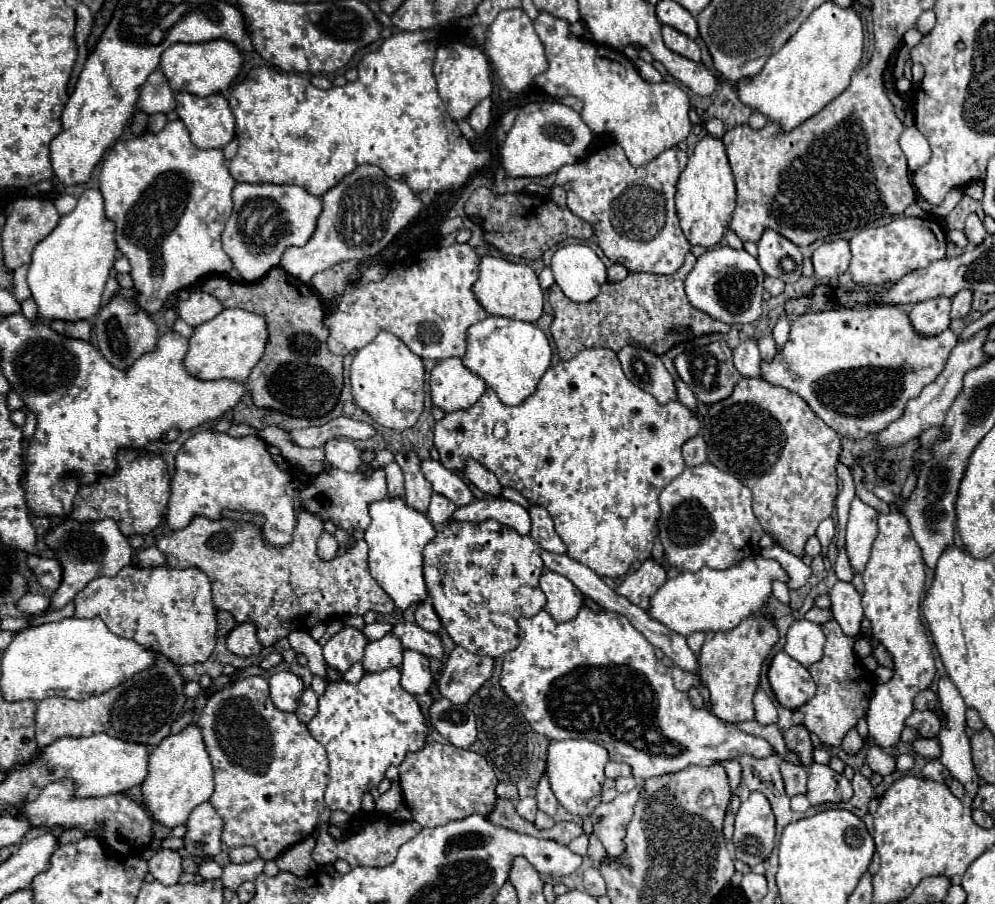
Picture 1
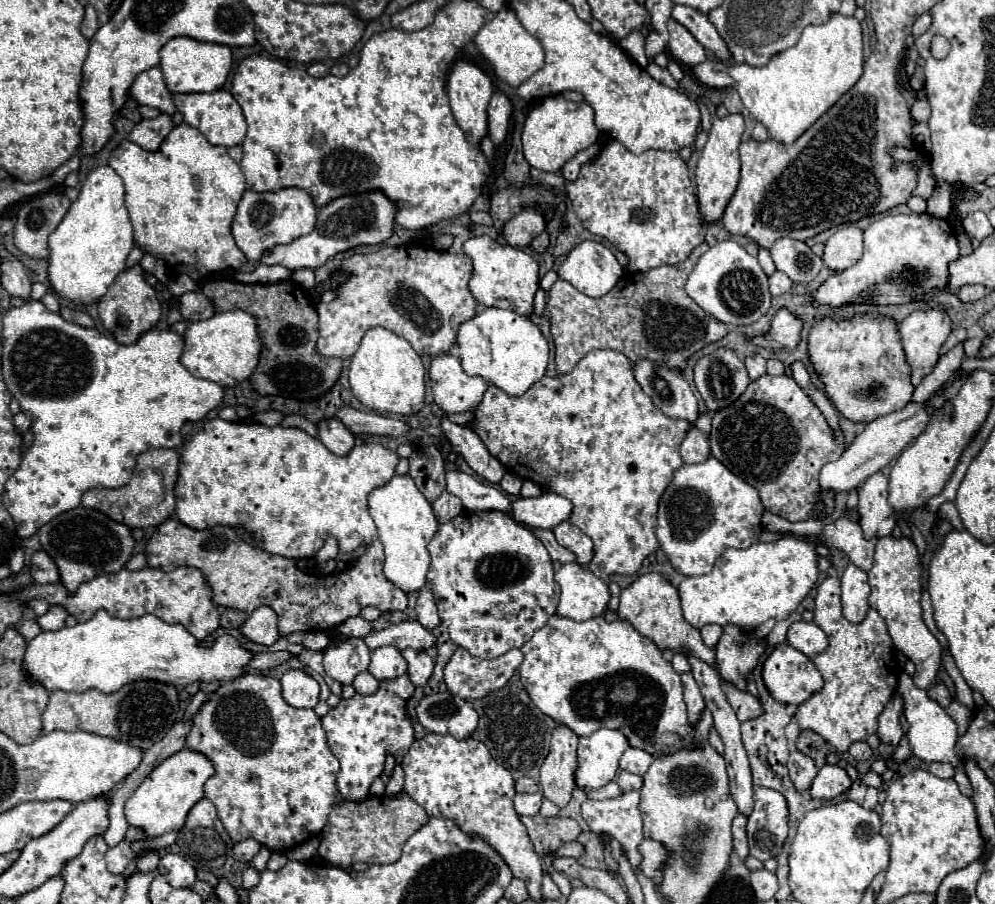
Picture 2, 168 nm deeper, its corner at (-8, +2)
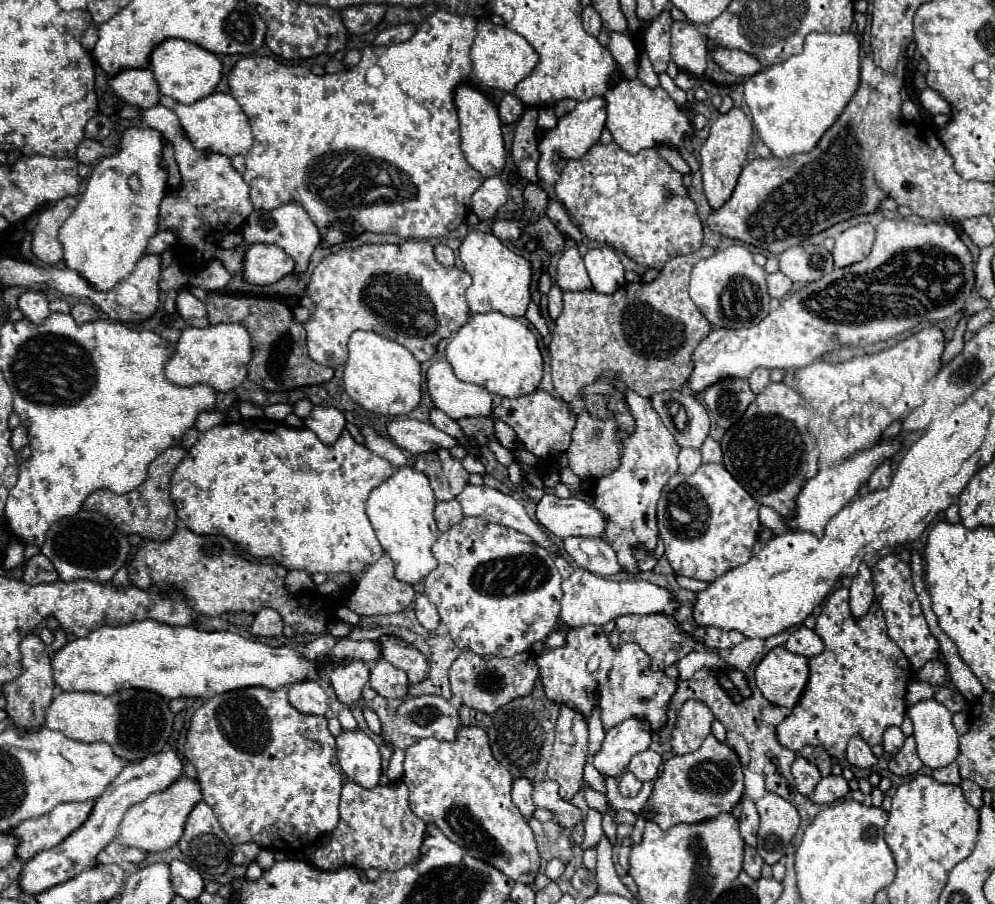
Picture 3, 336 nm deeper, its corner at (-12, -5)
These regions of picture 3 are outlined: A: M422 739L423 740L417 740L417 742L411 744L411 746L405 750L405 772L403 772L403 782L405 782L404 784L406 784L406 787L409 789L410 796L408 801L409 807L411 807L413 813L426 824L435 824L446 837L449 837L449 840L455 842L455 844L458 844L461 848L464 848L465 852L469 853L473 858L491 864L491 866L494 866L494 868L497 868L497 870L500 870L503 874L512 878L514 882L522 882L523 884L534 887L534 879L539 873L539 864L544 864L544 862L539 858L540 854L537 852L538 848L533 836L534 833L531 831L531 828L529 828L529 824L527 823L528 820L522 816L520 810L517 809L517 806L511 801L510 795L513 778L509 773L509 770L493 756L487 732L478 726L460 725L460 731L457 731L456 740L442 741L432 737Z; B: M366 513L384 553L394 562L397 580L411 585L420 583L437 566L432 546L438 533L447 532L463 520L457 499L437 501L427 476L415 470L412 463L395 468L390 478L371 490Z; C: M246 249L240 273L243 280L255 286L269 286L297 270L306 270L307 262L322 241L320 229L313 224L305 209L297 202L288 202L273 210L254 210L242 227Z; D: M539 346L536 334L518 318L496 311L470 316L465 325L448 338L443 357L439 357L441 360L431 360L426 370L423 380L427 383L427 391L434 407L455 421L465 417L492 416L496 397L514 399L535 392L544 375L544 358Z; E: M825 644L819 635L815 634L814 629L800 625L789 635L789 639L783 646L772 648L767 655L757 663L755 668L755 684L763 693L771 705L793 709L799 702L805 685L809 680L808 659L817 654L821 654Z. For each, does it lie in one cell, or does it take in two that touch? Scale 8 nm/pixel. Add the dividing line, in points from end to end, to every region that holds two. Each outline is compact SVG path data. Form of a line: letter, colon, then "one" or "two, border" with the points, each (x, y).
A: one
B: two, border (437, 501), (433, 506), (432, 515), (438, 532)
C: two, border (246, 245), (259, 242), (274, 243), (295, 263)
D: two, border (442, 357), (462, 381), (476, 383), (484, 387), (495, 397)
E: two, border (783, 645), (790, 651), (799, 653), (807, 659)

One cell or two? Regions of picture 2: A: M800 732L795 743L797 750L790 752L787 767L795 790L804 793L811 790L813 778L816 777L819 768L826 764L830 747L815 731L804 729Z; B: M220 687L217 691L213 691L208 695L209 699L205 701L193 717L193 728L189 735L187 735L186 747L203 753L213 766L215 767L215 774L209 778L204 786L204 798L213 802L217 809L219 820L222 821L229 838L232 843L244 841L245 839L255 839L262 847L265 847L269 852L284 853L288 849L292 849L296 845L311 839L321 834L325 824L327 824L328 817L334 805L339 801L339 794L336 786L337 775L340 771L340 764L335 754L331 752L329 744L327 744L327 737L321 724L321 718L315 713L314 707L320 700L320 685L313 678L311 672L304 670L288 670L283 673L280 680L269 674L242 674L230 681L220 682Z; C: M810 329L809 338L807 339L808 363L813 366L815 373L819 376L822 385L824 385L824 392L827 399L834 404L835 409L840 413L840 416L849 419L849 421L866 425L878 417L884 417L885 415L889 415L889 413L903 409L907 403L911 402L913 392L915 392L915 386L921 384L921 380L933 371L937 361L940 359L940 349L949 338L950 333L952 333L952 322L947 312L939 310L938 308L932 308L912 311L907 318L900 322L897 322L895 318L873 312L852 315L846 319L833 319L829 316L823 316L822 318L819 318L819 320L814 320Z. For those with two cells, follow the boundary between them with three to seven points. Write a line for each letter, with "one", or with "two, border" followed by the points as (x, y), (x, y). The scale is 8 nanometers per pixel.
A: two, border (797, 750), (806, 754), (818, 768)
B: two, border (280, 680), (281, 695), (287, 703), (295, 707), (313, 709)
C: two, border (898, 322), (905, 359), (911, 369), (909, 379), (914, 386)

